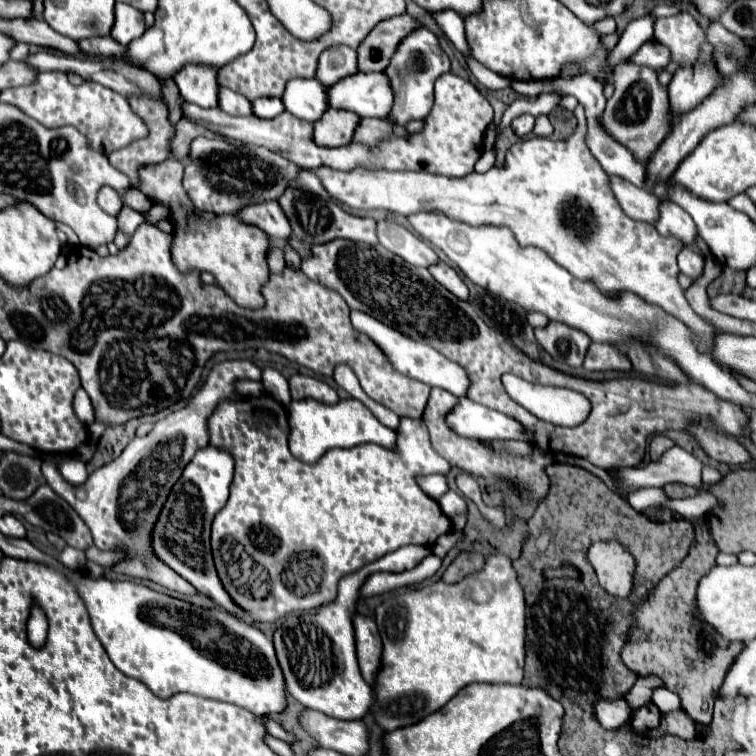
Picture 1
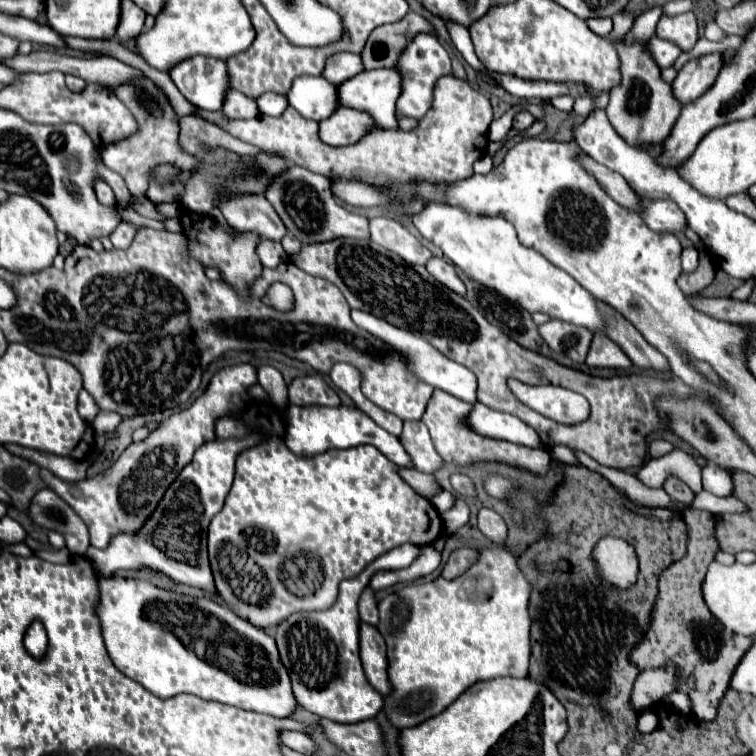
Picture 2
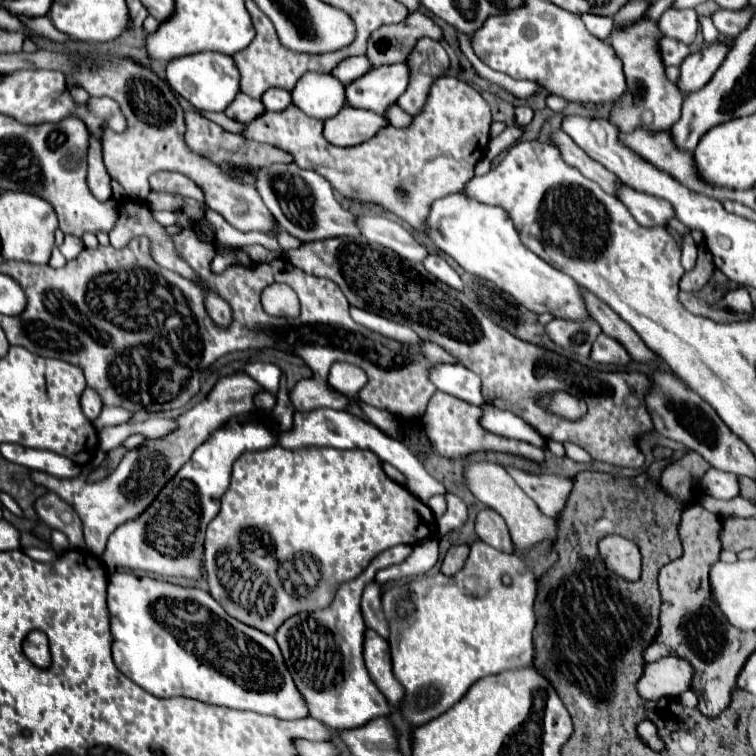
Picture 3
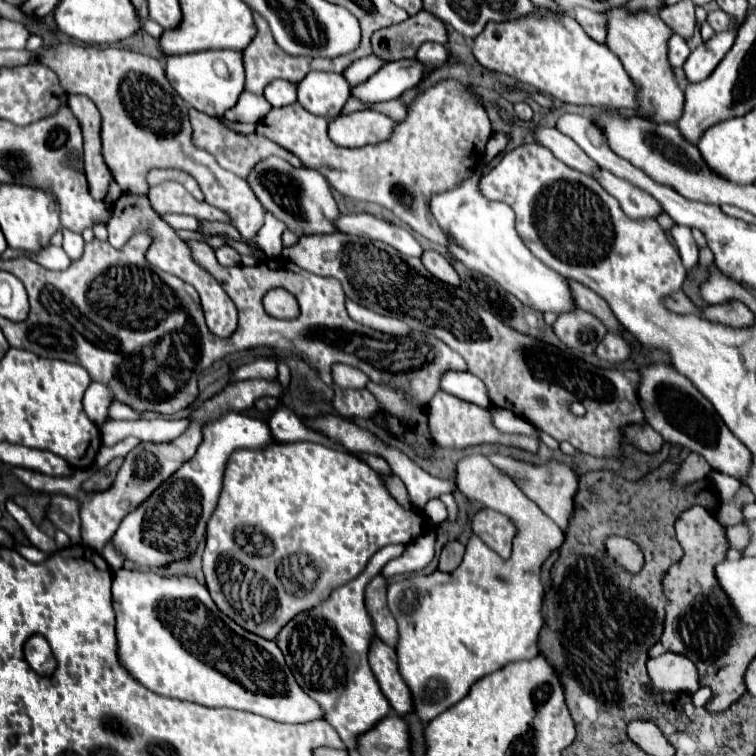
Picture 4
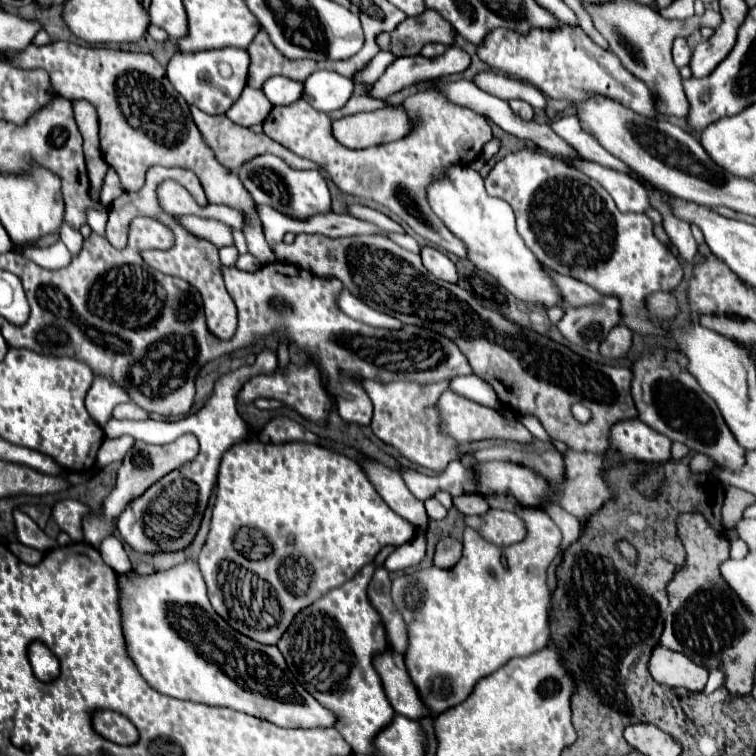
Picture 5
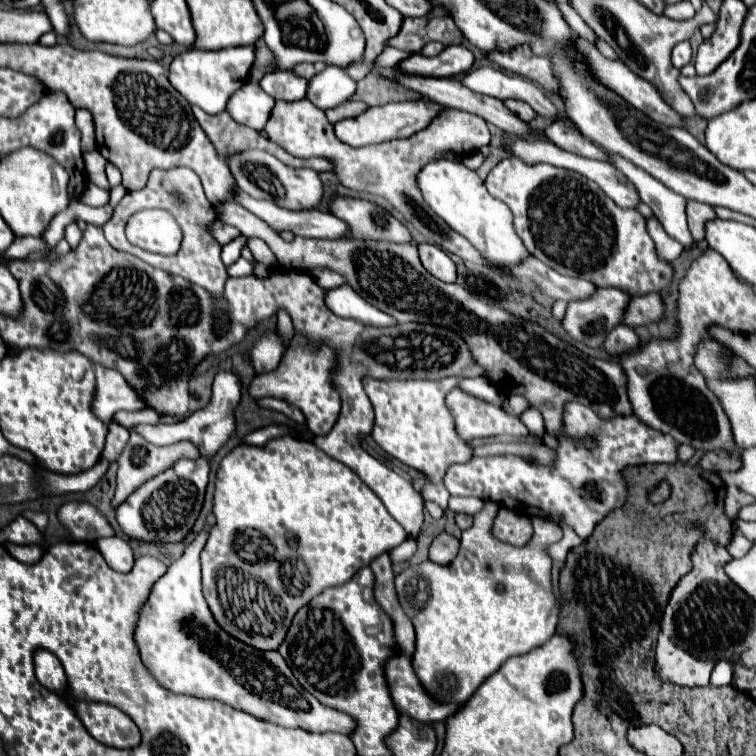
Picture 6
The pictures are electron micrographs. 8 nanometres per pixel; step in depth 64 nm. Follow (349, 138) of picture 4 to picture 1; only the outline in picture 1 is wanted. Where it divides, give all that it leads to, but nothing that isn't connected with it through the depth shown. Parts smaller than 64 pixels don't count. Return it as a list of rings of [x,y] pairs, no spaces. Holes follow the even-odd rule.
[[[330,108],[324,116],[314,124],[314,140],[326,148],[346,146],[352,142],[356,126],[360,124],[360,116],[350,110]]]

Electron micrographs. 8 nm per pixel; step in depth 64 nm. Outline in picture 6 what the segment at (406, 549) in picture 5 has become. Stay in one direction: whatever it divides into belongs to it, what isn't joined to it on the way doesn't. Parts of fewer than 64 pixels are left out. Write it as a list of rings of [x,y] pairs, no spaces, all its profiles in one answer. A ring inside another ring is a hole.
[[[412,538],[404,540],[400,546],[396,546],[390,554],[392,554],[392,562],[402,562],[402,560],[408,560],[416,550],[416,542]]]

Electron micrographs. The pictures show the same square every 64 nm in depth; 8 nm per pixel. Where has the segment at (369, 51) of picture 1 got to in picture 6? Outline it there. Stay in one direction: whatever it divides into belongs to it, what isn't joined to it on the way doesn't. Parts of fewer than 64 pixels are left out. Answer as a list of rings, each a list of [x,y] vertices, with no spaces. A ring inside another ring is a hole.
[[[436,6],[424,18],[404,20],[400,34],[394,36],[388,42],[388,46],[396,46],[408,52],[420,52],[428,42],[442,42],[444,46],[452,46],[452,44],[460,44],[462,38],[464,36],[454,24],[448,10],[442,6]]]

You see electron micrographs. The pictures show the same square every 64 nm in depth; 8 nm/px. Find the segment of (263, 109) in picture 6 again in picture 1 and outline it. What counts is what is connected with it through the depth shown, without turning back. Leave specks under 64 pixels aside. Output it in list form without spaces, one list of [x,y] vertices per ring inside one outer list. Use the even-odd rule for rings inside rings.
[[[220,88],[220,108],[230,116],[252,116],[254,114],[252,102],[230,88]]]

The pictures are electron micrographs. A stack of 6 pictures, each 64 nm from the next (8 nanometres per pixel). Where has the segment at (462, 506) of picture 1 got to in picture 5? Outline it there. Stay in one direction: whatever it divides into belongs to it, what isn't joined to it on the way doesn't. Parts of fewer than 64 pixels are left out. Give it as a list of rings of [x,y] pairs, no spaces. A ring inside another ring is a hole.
[[[428,498],[424,504],[426,504],[426,512],[428,512],[430,518],[442,520],[442,518],[446,516],[446,508],[444,508],[436,498]]]

